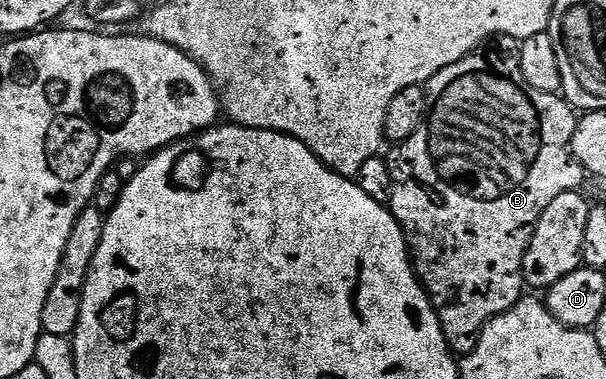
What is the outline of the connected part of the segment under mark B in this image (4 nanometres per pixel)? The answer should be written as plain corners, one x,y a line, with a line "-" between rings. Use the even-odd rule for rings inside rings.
498,35
494,39
487,40
483,45
476,48
472,54
462,61
442,69
433,79
429,79
426,90
429,100
435,101
430,107
430,118
426,123
426,135
428,131
428,151
404,151
408,149
396,149
390,155
392,176
394,177
394,189
392,190
392,202
390,210
392,216
398,221
398,225
404,231
408,242
408,253
412,256
412,265
416,269
416,278
424,284
432,300
432,308
442,325
442,333
446,337
448,347
457,356
468,355
478,345
480,331
494,317
506,313
514,304
520,302
526,291
524,281
524,258
526,249
532,240
532,228
546,213
546,205
554,201
554,197
562,197
562,193
577,190
580,182
586,179
586,172
576,162
572,153
572,138
576,132
578,122
577,112
571,103
559,94
551,95
534,89
522,77
520,68
520,44
521,40
509,35

